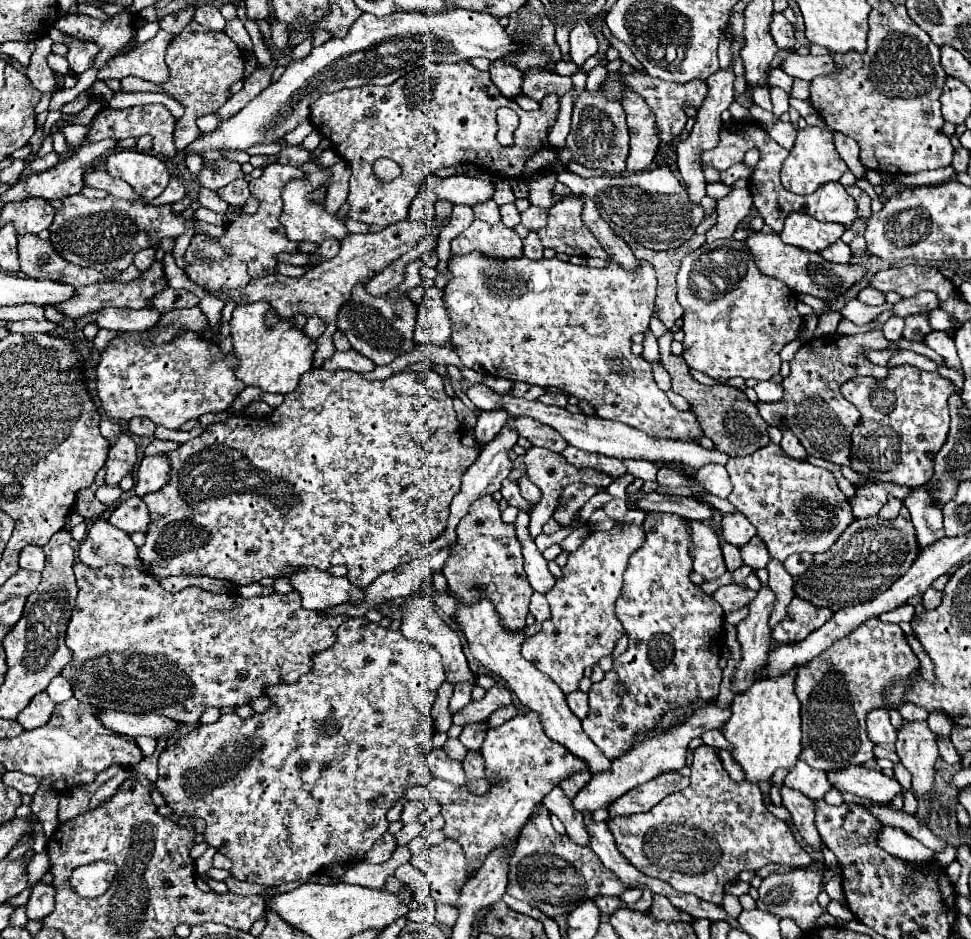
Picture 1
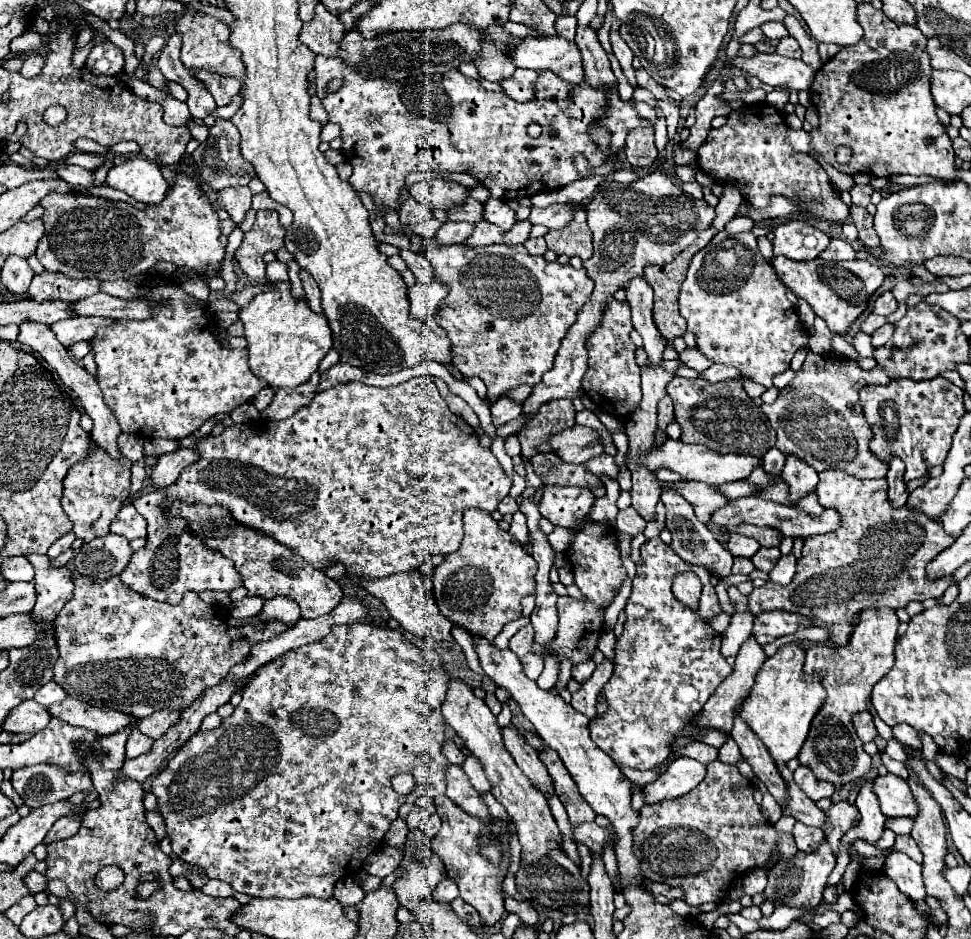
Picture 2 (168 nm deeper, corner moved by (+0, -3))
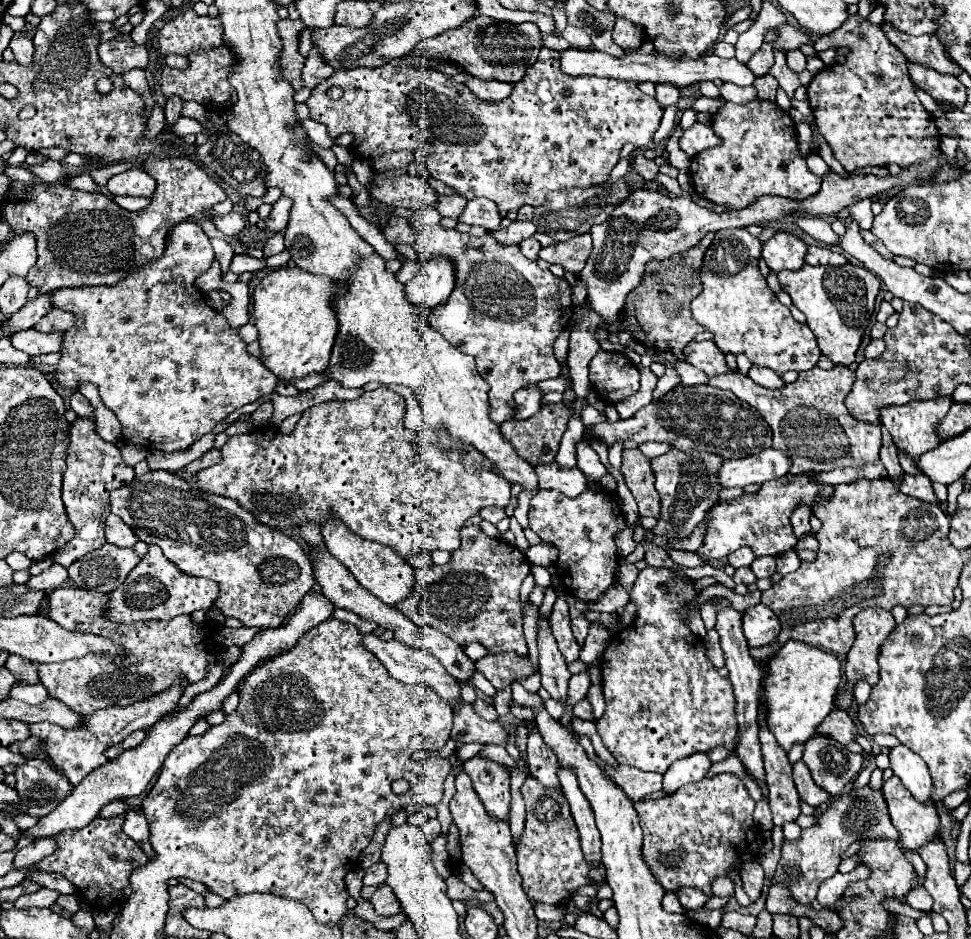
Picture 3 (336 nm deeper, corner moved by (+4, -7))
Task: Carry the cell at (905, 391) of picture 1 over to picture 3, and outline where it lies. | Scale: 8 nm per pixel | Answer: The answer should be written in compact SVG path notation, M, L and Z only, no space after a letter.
M932 399L932 401L912 401L904 407L884 407L880 411L880 423L890 431L894 443L898 449L906 451L912 459L916 455L922 455L924 451L930 451L932 447L940 445L940 439L936 439L936 423L944 419L948 413L948 407L952 405L952 399Z

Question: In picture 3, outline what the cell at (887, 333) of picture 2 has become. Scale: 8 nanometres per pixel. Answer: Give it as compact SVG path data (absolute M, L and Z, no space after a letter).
M872 339L868 343L868 347L864 349L864 357L866 359L878 359L884 353L884 349L886 349L886 345L884 345L882 339Z

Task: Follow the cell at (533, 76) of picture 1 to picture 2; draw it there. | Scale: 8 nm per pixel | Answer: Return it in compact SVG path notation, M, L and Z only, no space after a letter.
M516 69L510 79L506 79L502 85L504 93L512 97L514 101L530 101L534 99L534 85L538 81L538 71L532 69Z

